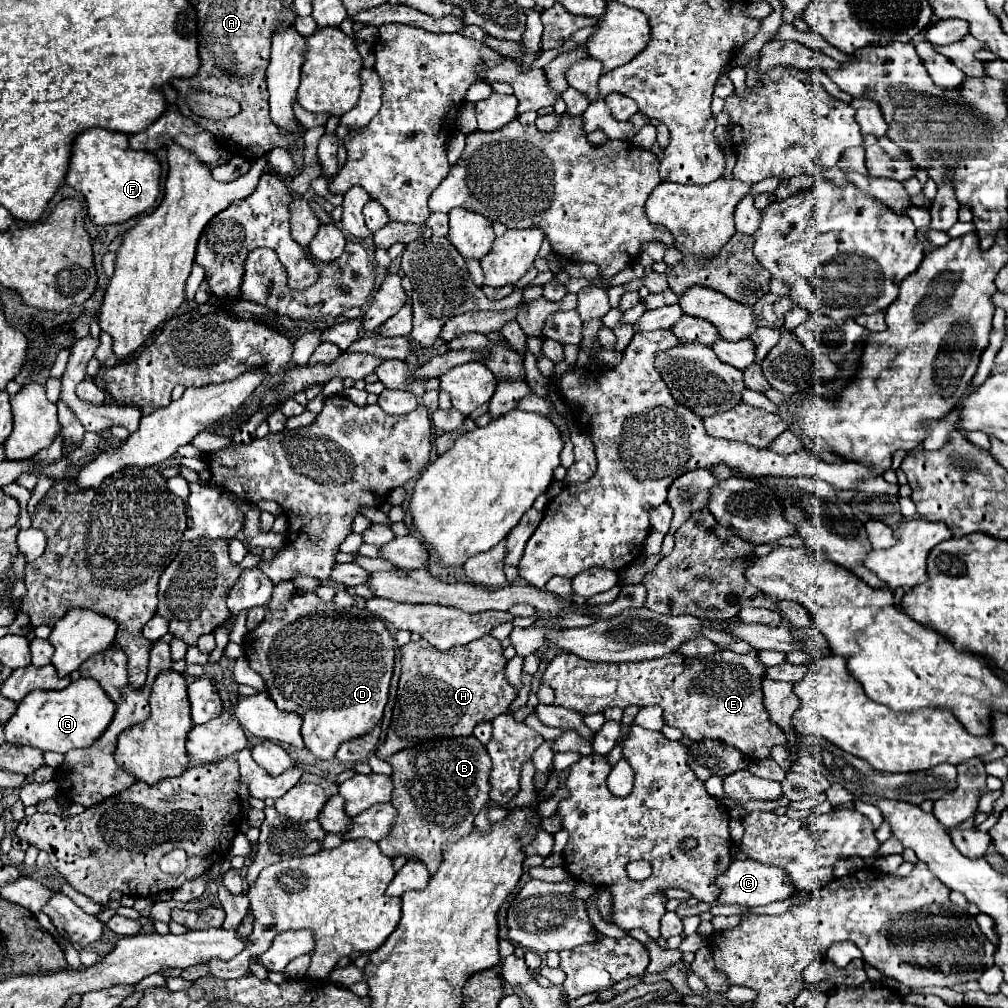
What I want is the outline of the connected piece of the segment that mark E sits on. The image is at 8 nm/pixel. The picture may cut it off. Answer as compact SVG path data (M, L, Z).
M719 649L707 657L693 657L693 663L679 653L639 663L591 663L561 653L547 665L541 681L553 689L553 705L579 711L581 715L601 713L609 707L659 705L665 725L681 729L693 741L719 739L737 747L753 761L767 759L771 749L781 745L789 751L789 761L795 763L795 749L789 745L787 735L769 721L763 707L763 677L765 665L759 661L755 649L743 655Z

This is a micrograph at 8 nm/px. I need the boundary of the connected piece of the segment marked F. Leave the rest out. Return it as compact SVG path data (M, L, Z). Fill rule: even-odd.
M87 129L73 141L65 181L69 187L83 193L87 215L95 225L111 225L143 215L155 207L159 197L159 175L161 165L157 157L149 151L133 151L125 133Z

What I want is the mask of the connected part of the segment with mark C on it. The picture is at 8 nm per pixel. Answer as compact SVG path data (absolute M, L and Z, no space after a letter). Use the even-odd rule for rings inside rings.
M735 859L729 869L717 879L717 885L721 887L721 897L717 899L719 903L727 905L727 903L737 903L737 905L745 905L745 907L757 907L757 905L767 905L773 901L781 901L781 899L789 899L795 893L795 887L789 879L789 875L775 865L763 865L759 861L751 861L751 859Z

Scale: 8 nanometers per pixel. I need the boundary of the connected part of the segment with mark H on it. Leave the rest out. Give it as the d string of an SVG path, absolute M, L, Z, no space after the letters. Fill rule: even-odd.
M483 635L481 639L475 639L467 645L451 647L449 651L437 651L425 639L419 639L417 643L411 641L409 645L401 647L401 679L399 679L399 689L397 689L397 703L393 707L387 739L375 751L375 755L381 759L387 759L395 751L413 747L421 741L431 741L431 739L441 739L441 737L467 737L473 733L477 723L493 721L501 713L511 713L517 721L525 721L525 717L529 713L535 713L535 709L527 705L519 709L511 709L511 703L517 697L517 689L507 681L505 665L507 665L507 659L503 657L503 647L491 635Z

